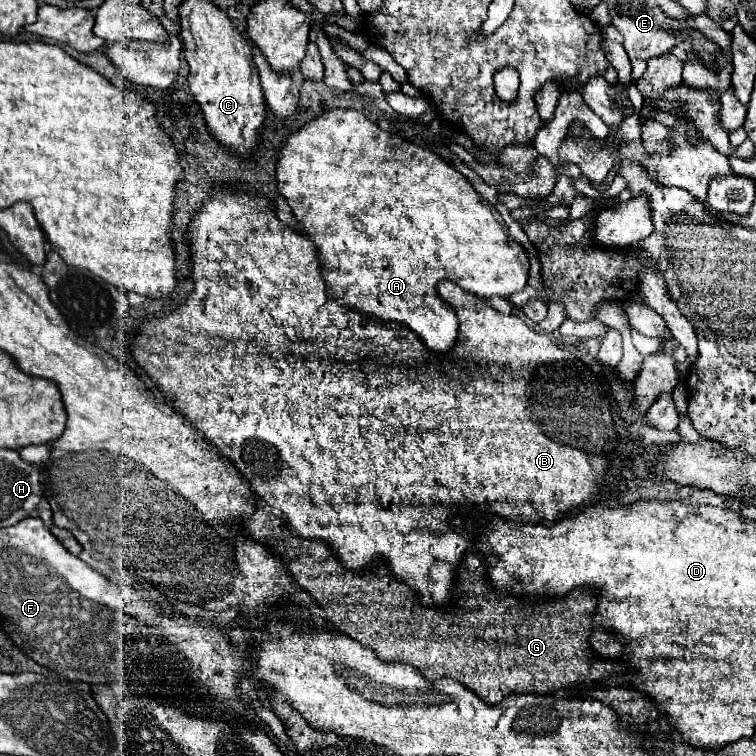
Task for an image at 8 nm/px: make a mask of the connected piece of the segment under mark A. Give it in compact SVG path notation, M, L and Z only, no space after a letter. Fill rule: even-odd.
M332 109L324 115L320 115L316 121L302 127L300 131L296 131L294 135L290 135L290 139L286 141L286 145L280 151L276 179L278 179L278 191L284 195L294 217L302 223L304 231L308 233L308 237L312 239L312 243L316 245L316 249L320 253L320 263L322 263L326 285L328 285L328 293L334 299L340 299L340 303L344 303L352 309L360 309L360 313L374 315L382 321L398 321L402 325L406 325L408 329L416 331L416 335L422 339L422 343L434 353L442 353L442 355L450 353L452 347L456 345L456 337L458 337L458 317L456 317L452 305L446 303L436 291L436 285L440 281L456 281L456 285L460 285L464 291L474 293L484 299L488 299L492 295L510 297L510 295L522 291L528 283L528 271L530 271L528 253L508 233L508 227L502 221L502 215L496 211L496 207L492 203L488 203L486 199L482 199L482 195L472 187L472 183L460 171L456 171L446 159L442 159L440 155L436 155L430 149L418 147L418 145L402 139L400 135L394 135L390 131L382 131L376 123L368 121L360 111Z

